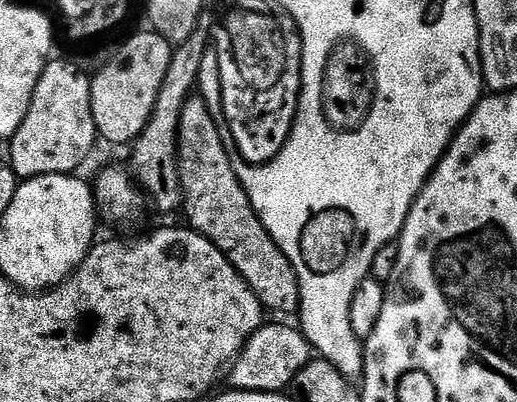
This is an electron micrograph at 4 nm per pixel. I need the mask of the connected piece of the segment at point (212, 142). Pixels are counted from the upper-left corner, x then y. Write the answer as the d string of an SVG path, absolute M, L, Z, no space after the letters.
M192 95L183 105L177 137L178 159L187 160L187 165L181 168L181 212L187 215L186 223L194 231L209 238L209 242L224 252L229 263L239 272L239 277L255 291L264 309L291 312L301 304L295 271L286 254L278 248L255 215L236 176L236 165L231 165L227 157L223 138L225 140L224 133L219 133L206 102Z

